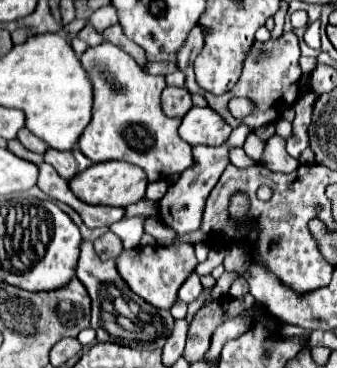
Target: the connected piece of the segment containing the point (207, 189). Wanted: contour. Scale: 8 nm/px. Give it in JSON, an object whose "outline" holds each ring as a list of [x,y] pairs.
{"outline":[[[237,127],[233,129],[231,137],[218,147],[207,147],[207,145],[197,145],[193,147],[193,157],[195,157],[195,163],[193,167],[189,167],[187,171],[181,173],[179,181],[173,183],[173,187],[167,189],[167,193],[163,195],[163,199],[159,201],[159,215],[161,219],[171,227],[175,229],[177,235],[185,235],[185,233],[191,233],[191,231],[197,231],[197,227],[201,225],[201,217],[203,217],[203,209],[205,209],[205,201],[211,193],[211,189],[215,187],[215,183],[219,181],[221,173],[225,171],[225,167],[229,165],[229,147],[241,147],[249,135],[249,127]]]}

